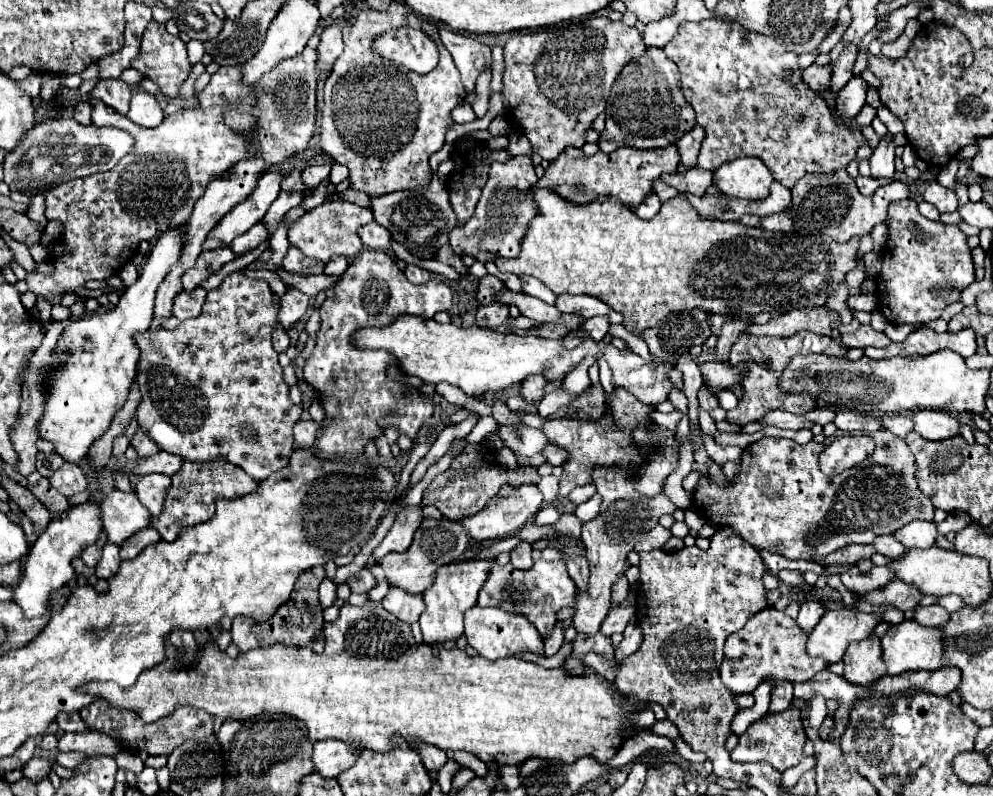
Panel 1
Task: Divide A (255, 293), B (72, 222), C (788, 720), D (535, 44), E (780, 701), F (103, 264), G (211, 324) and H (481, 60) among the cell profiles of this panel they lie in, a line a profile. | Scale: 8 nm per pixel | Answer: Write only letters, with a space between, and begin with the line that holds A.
A G
B F
C
D
E
H

